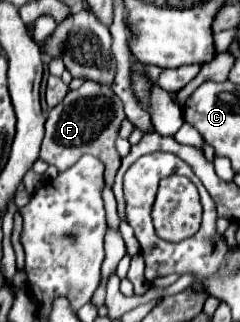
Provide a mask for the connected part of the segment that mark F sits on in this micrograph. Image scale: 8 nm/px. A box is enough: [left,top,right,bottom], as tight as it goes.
[41,81,123,187]

